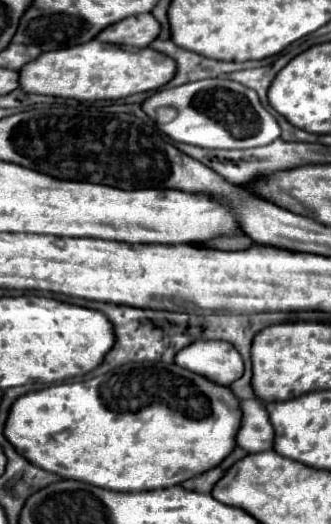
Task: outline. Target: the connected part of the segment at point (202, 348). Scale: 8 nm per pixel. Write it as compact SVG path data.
M195 341L177 353L175 363L223 385L243 375L243 359L227 341Z

